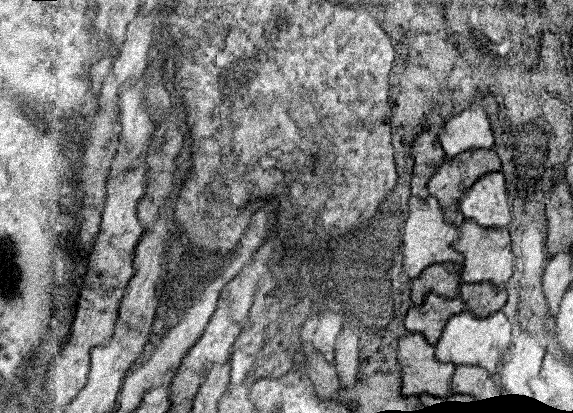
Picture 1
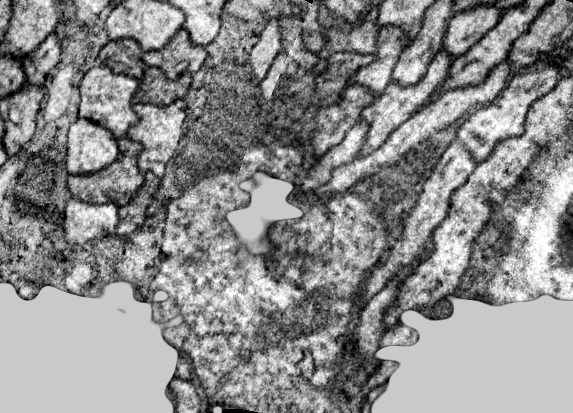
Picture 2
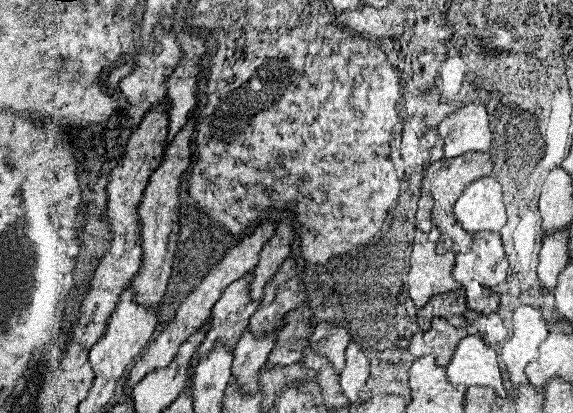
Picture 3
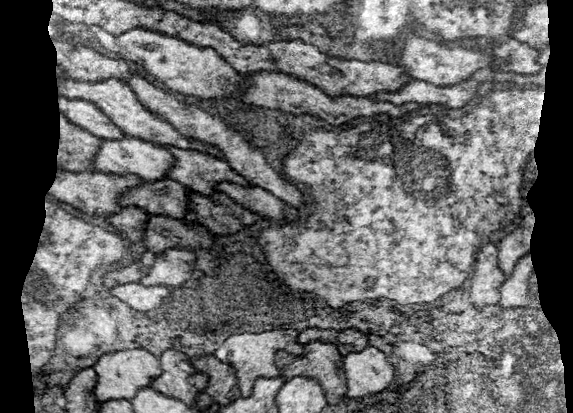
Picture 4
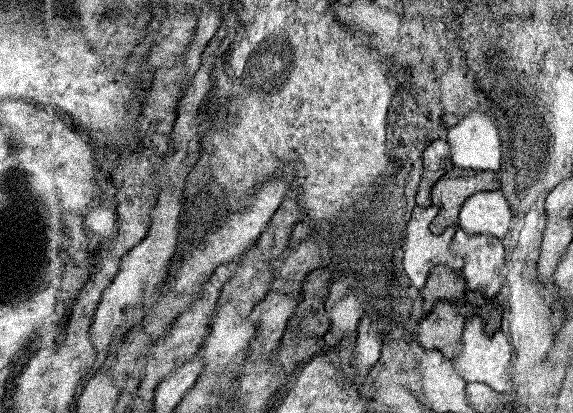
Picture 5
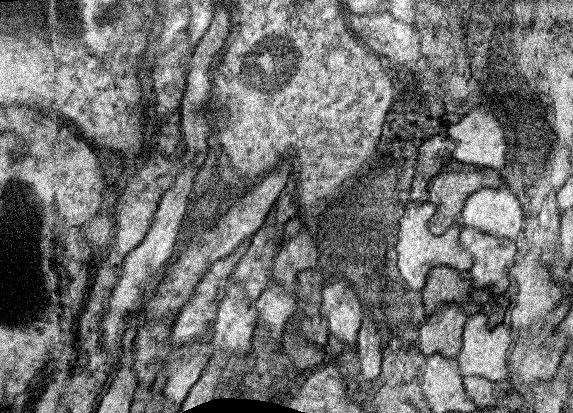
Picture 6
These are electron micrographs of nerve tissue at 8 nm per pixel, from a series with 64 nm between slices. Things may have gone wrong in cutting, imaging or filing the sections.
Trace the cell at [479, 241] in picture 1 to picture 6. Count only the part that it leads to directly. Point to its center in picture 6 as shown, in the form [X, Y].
[493, 255]

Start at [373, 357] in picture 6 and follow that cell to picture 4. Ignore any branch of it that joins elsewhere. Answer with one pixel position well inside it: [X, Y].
[140, 299]

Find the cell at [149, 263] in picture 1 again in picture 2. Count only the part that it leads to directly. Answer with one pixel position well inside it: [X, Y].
[454, 167]

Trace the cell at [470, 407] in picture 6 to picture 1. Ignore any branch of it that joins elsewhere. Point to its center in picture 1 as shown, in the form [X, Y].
[422, 374]

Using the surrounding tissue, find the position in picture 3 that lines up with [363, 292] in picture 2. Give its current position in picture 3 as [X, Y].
[185, 143]

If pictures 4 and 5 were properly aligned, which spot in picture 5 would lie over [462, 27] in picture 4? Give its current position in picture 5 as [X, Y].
[124, 23]

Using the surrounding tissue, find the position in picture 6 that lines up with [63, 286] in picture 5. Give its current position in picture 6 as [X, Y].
[63, 301]

